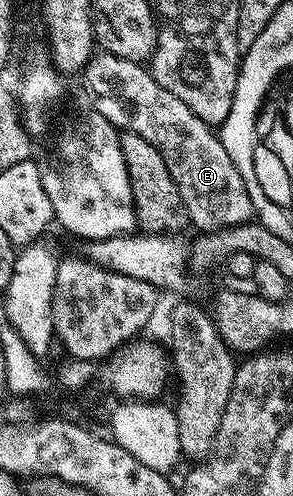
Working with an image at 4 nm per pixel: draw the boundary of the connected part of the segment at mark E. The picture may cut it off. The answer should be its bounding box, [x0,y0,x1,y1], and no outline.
[82,51,253,232]

